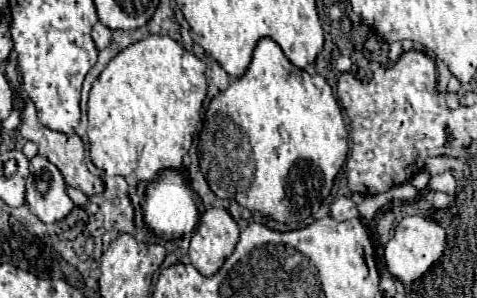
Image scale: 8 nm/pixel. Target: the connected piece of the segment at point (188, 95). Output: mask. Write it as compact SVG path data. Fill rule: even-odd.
M149 35L119 55L115 55L93 83L89 93L89 157L93 165L107 175L123 175L129 171L141 181L153 181L161 169L179 169L183 155L193 143L193 133L201 121L201 109L207 95L205 65L187 53L171 37Z

